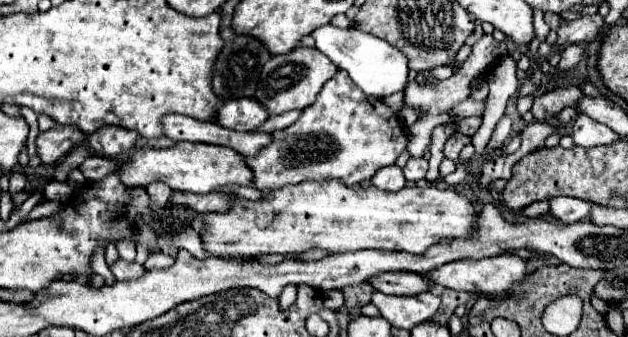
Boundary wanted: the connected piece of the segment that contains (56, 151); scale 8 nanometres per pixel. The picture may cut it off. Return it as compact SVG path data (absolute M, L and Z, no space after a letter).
M56 126L48 132L40 132L36 138L38 156L44 164L58 162L64 154L72 150L72 146L82 144L88 140L88 134L84 134L78 126Z

